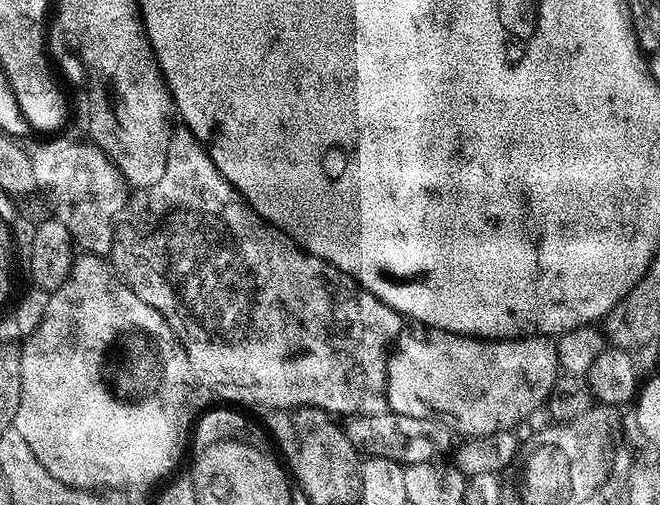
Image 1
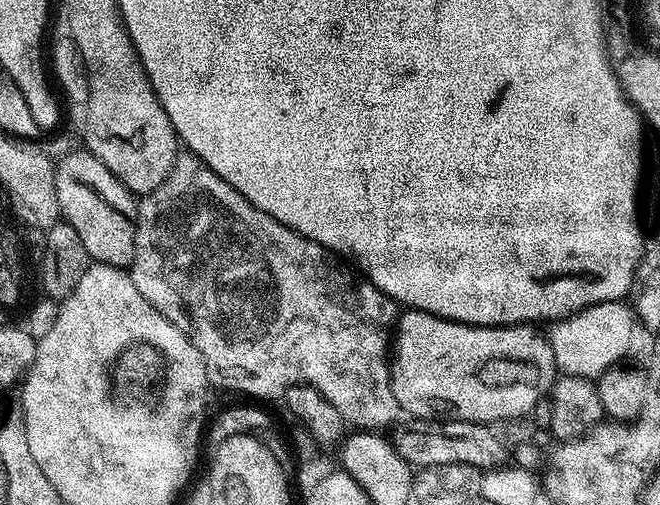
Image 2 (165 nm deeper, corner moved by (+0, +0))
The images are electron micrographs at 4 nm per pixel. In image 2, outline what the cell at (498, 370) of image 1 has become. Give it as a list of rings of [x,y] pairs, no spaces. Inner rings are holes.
[[[404,310],[399,313],[398,323],[394,328],[394,355],[390,360],[392,370],[392,389],[394,398],[404,407],[405,413],[412,418],[436,418],[441,416],[444,422],[449,420],[465,420],[471,424],[495,425],[495,420],[511,422],[516,417],[527,417],[532,409],[536,407],[539,400],[545,399],[551,393],[552,385],[558,379],[558,369],[554,362],[554,350],[550,346],[547,335],[539,332],[539,327],[532,324],[510,324],[499,328],[483,328],[477,324],[460,324],[456,320],[444,320],[429,312],[417,312],[415,310]]]

